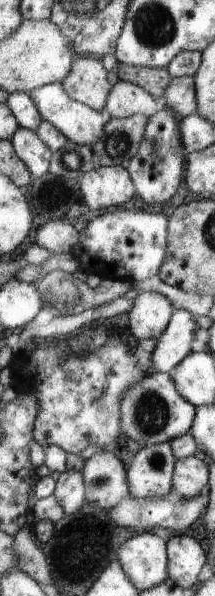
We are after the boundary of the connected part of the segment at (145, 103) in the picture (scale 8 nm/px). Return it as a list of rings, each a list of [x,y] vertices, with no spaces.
[[[119,80],[109,92],[104,111],[114,119],[123,119],[138,113],[151,117],[157,114],[161,106],[161,101],[146,92],[146,89]]]

